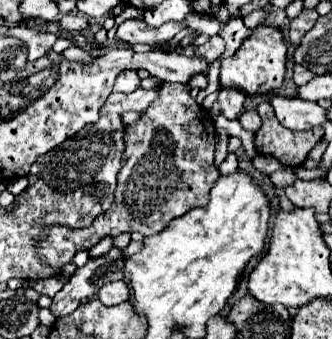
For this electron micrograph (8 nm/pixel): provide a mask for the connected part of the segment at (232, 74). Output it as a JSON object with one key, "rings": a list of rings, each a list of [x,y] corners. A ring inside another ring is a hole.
{"rings":[[[258,25],[242,47],[228,59],[222,59],[220,87],[238,89],[246,95],[266,95],[276,91],[286,79],[286,43],[278,27]]]}

